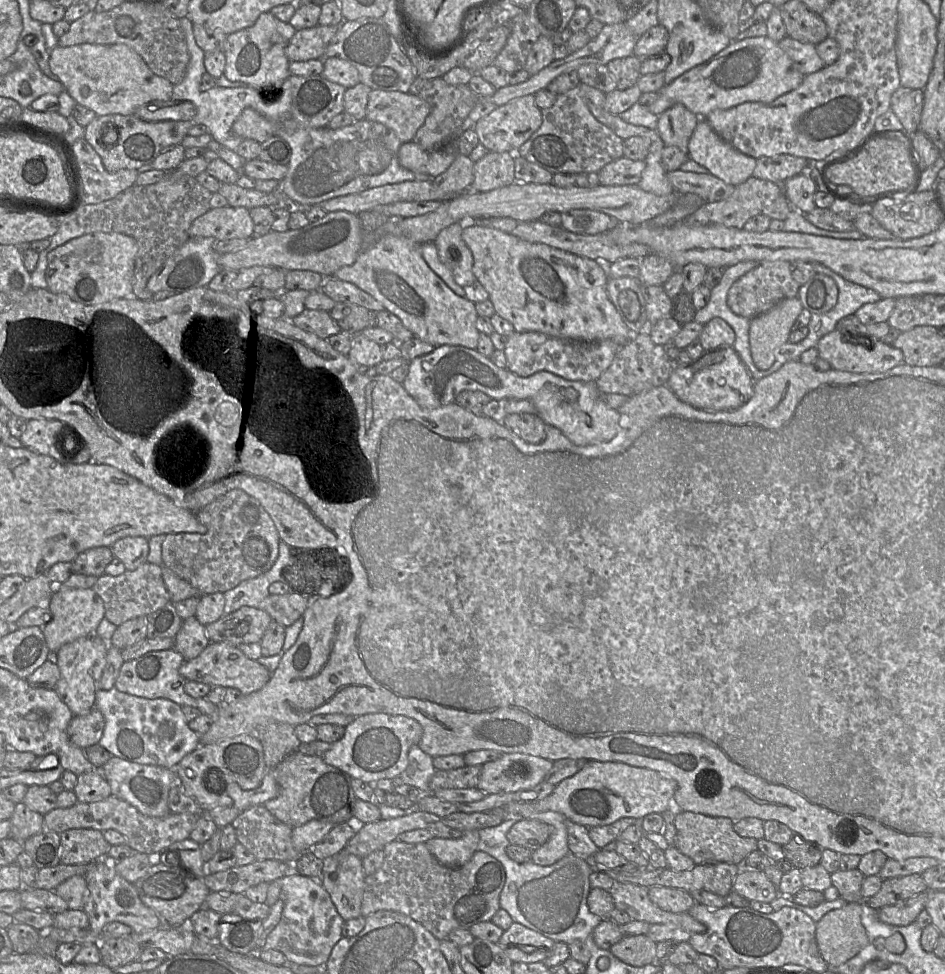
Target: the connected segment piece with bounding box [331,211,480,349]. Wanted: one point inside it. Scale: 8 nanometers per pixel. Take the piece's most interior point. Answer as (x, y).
(391, 269)

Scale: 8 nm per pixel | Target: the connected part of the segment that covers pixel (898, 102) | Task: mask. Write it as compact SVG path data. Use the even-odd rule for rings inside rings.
M900 86L891 96L890 109L910 134L915 134L919 130L923 105L923 89Z

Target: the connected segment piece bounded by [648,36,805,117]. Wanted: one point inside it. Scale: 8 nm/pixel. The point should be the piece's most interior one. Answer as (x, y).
(756, 69)

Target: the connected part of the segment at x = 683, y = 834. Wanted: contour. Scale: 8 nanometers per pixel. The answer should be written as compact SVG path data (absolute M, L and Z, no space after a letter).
M676 810L675 826L675 844L671 846L675 846L683 854L690 857L696 865L719 862L743 865L746 857L758 849L758 840L740 836L735 831L732 820L727 817Z

